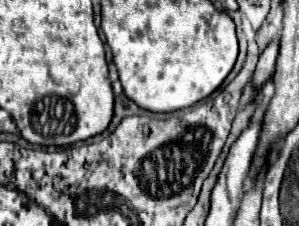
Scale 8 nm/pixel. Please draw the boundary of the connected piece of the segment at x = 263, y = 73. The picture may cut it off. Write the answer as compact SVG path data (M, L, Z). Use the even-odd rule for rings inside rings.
M272 41L266 51L260 55L260 61L256 65L256 71L254 71L254 77L252 77L252 89L256 93L260 93L262 85L270 79L270 75L274 73L274 67L276 67L276 57L278 57L278 41Z

